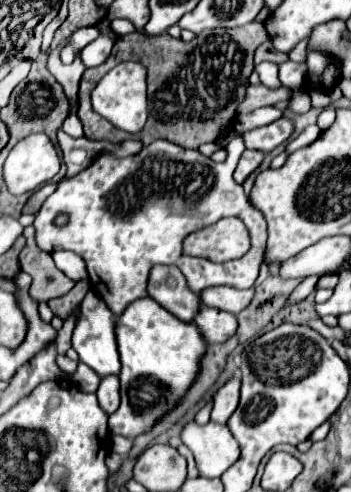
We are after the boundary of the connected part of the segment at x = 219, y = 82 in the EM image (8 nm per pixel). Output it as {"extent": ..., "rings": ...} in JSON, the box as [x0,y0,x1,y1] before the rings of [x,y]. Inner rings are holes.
{"extent":[78,22,268,148],"rings":[[[250,22],[234,30],[206,30],[198,34],[190,44],[172,38],[170,34],[150,36],[150,44],[138,46],[138,30],[120,36],[114,42],[110,58],[94,68],[86,68],[80,80],[80,108],[78,116],[84,124],[84,134],[94,140],[122,142],[128,138],[140,140],[144,146],[164,138],[184,148],[196,148],[204,142],[216,142],[220,138],[220,128],[230,126],[236,116],[236,106],[244,100],[244,90],[248,88],[248,76],[252,74],[254,50],[268,40],[264,24]],[[124,60],[140,62],[148,72],[148,94],[152,100],[152,114],[142,132],[128,134],[116,130],[102,116],[92,110],[90,92],[100,82],[100,78]]]}

